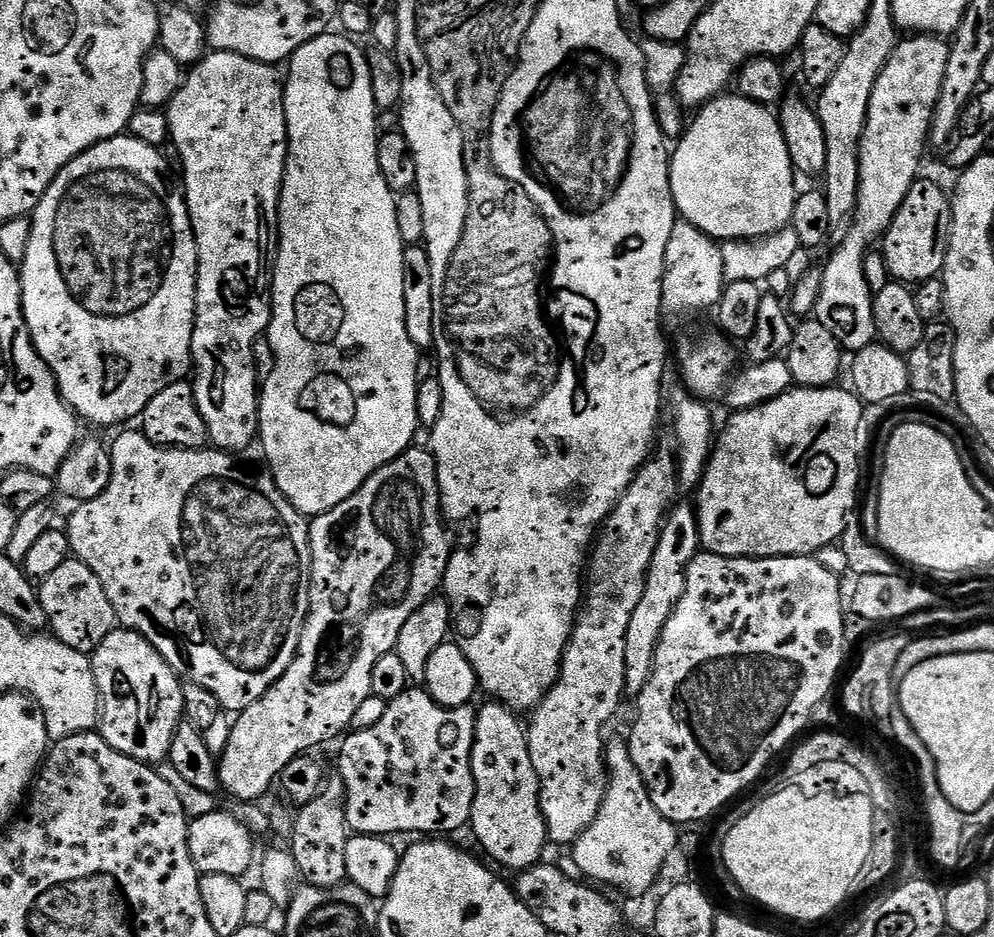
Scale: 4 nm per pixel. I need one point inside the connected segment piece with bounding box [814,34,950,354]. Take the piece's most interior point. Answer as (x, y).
(902, 107)

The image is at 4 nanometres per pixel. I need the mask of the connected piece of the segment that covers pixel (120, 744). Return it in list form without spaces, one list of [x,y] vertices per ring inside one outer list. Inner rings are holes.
[[[113,628],[91,658],[100,695],[99,736],[114,750],[138,762],[153,766],[165,763],[170,742],[174,742],[174,734],[185,719],[181,677],[142,634],[129,628]]]

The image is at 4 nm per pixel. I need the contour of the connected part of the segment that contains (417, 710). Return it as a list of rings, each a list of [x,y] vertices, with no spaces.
[[[412,686],[407,692],[398,694],[398,698],[388,701],[386,714],[378,721],[378,726],[370,726],[370,730],[352,730],[343,737],[344,745],[340,748],[340,768],[338,774],[344,783],[344,813],[348,819],[349,829],[356,834],[370,834],[385,838],[396,838],[399,832],[424,832],[420,834],[448,834],[444,832],[456,832],[459,828],[467,829],[472,818],[474,806],[474,794],[476,783],[472,773],[472,747],[476,737],[477,709],[469,706],[466,708],[444,708],[423,687]]]

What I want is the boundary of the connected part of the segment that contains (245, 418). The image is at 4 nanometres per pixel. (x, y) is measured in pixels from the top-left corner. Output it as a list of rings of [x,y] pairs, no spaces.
[[[209,51],[207,55],[196,64],[193,64],[187,69],[184,85],[178,90],[178,94],[174,94],[174,98],[167,106],[168,114],[168,134],[170,137],[171,147],[178,149],[182,156],[182,166],[184,167],[184,175],[182,177],[182,195],[185,202],[188,203],[188,217],[192,220],[192,229],[196,235],[196,249],[198,250],[198,274],[196,275],[196,321],[194,322],[194,330],[192,331],[192,367],[191,371],[196,372],[196,380],[194,379],[194,387],[196,389],[196,405],[202,414],[202,418],[206,422],[206,430],[208,431],[208,439],[221,452],[230,452],[233,454],[241,454],[247,450],[251,444],[255,445],[258,440],[260,430],[260,388],[258,387],[258,373],[256,370],[256,359],[252,353],[252,349],[256,347],[257,340],[261,339],[267,333],[268,323],[272,320],[272,268],[276,265],[276,247],[280,241],[280,191],[282,190],[282,182],[284,181],[284,171],[286,170],[286,158],[288,157],[288,127],[286,126],[286,110],[284,109],[284,80],[282,79],[275,67],[271,64],[263,64],[257,60],[250,58],[242,58],[242,54],[230,54],[229,52]]]

